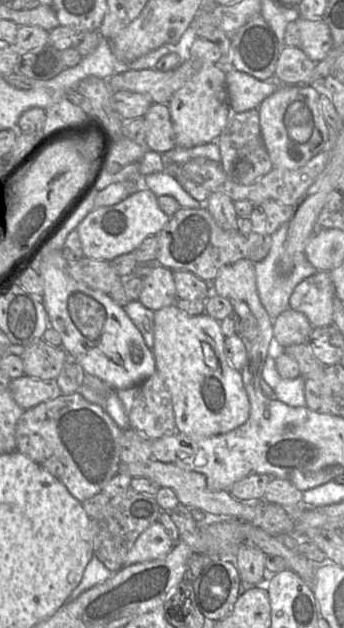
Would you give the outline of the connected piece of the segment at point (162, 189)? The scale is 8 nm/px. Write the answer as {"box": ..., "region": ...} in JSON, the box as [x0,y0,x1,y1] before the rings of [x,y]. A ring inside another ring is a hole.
{"box":[143,172,205,208],"region":[[[167,172],[153,173],[143,177],[143,187],[151,190],[157,197],[162,195],[174,197],[182,208],[205,207],[189,195],[176,178]]]}

